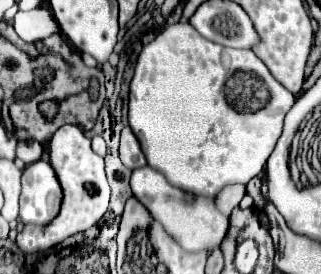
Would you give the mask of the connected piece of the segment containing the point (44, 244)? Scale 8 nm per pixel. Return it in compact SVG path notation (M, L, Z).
M75 124L61 126L51 138L47 158L63 188L63 210L47 226L33 224L23 226L23 230L17 234L17 246L25 254L49 250L61 244L65 238L89 230L103 218L109 204L109 182L103 170L103 158L91 150L91 140L79 126Z

